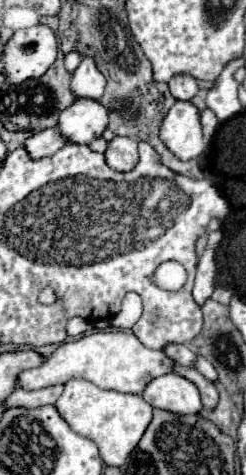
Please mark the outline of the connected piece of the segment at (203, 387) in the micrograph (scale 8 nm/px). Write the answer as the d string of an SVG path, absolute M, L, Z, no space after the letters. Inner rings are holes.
M175 365L175 373L183 375L185 379L193 381L199 387L201 401L203 401L203 409L205 411L215 409L215 405L219 403L219 393L217 393L217 387L211 381L207 381L197 369L187 369L187 367L181 367L181 365Z

